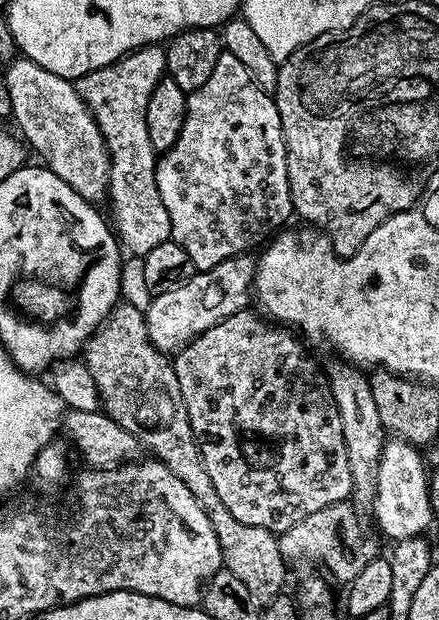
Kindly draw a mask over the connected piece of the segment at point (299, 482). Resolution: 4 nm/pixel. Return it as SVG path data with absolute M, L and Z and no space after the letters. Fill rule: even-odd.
M244 308L204 331L173 354L172 364L208 479L212 479L220 503L240 523L252 523L252 527L264 527L277 535L315 511L347 500L356 486L348 463L348 447L344 447L340 411L336 411L325 372L298 342L297 332L250 312Z

